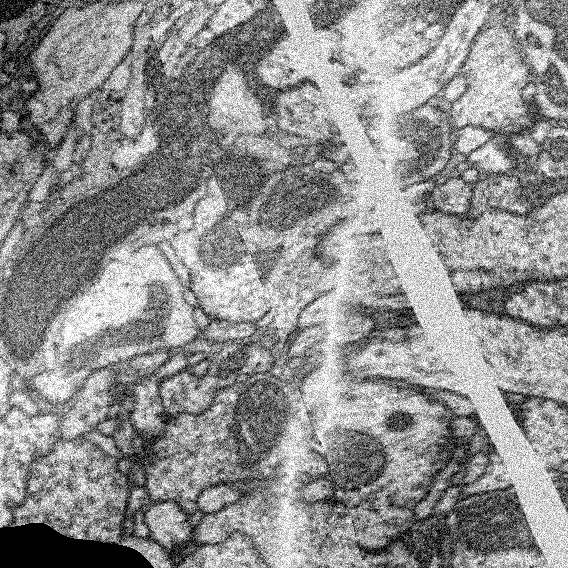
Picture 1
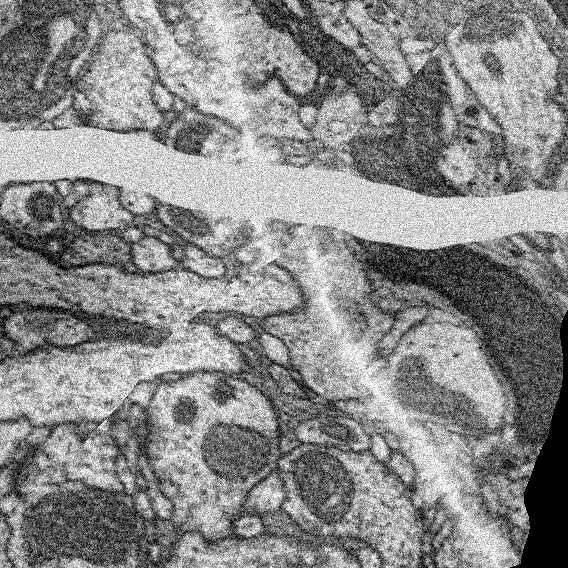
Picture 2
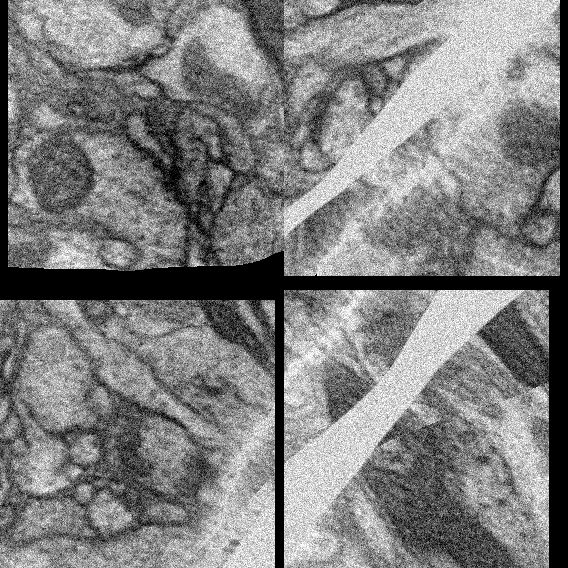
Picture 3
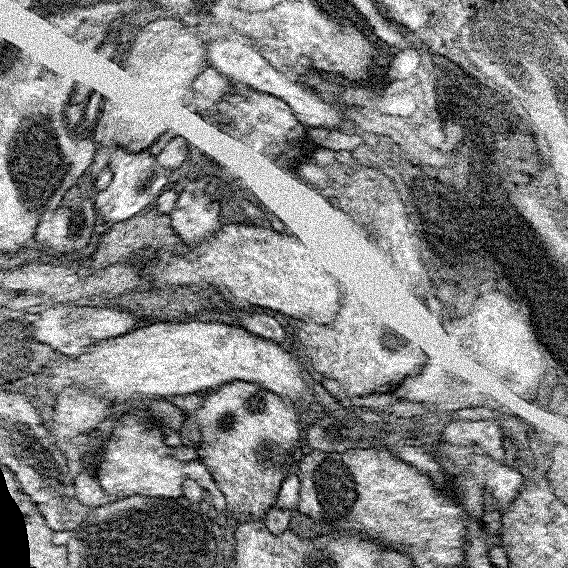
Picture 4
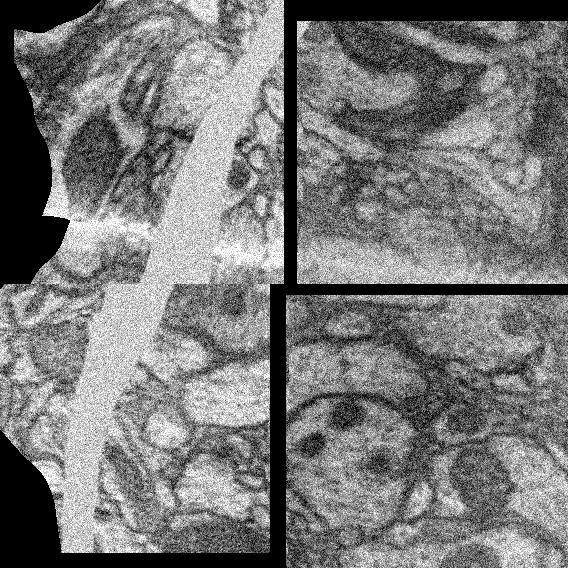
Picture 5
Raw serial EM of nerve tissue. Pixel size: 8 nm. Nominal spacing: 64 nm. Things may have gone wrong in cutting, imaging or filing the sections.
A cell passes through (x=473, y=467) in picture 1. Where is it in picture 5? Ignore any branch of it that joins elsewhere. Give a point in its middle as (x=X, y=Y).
(x=262, y=517)

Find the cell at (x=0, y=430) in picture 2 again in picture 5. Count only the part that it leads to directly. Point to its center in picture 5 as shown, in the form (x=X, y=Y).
(x=170, y=429)

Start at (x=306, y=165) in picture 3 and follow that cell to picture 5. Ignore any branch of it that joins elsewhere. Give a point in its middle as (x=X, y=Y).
(x=164, y=487)

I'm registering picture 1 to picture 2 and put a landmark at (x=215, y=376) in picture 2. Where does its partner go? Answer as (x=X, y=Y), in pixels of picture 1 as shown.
(x=362, y=386)

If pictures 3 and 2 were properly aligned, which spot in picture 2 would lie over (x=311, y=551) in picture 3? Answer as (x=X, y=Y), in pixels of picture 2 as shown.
(x=287, y=309)

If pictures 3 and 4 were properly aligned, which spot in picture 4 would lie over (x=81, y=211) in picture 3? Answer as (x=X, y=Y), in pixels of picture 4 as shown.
(x=353, y=524)

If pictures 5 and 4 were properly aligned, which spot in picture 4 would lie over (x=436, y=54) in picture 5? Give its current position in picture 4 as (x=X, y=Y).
(x=374, y=26)

